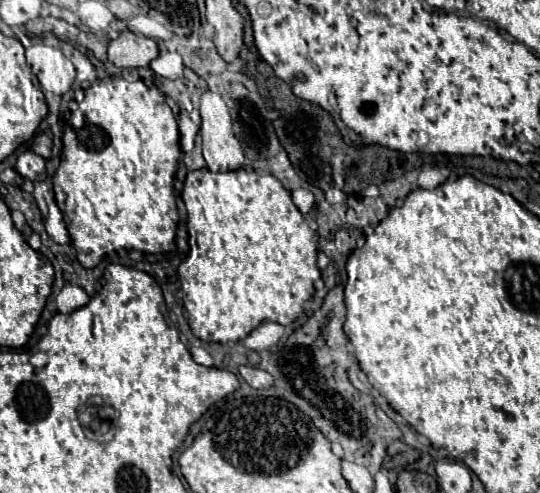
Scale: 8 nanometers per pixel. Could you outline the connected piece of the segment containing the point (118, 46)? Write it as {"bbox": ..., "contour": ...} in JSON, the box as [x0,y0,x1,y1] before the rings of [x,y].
{"bbox":[108,31,158,67],"contour":[[[122,31],[108,45],[108,59],[116,67],[148,67],[158,53],[158,43],[154,39],[132,31]]]}

